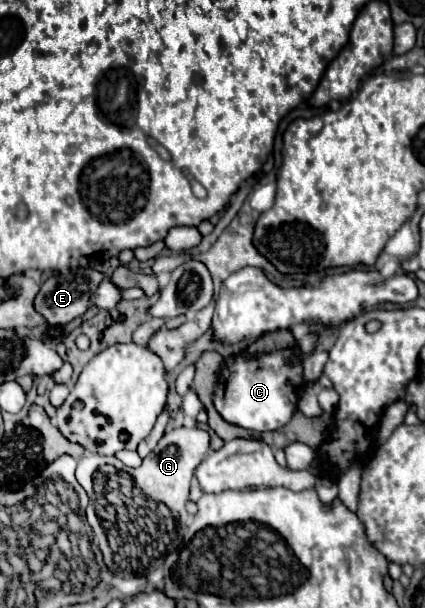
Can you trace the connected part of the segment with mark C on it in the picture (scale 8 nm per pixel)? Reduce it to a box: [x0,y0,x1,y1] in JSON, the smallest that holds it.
[214,351,302,431]

